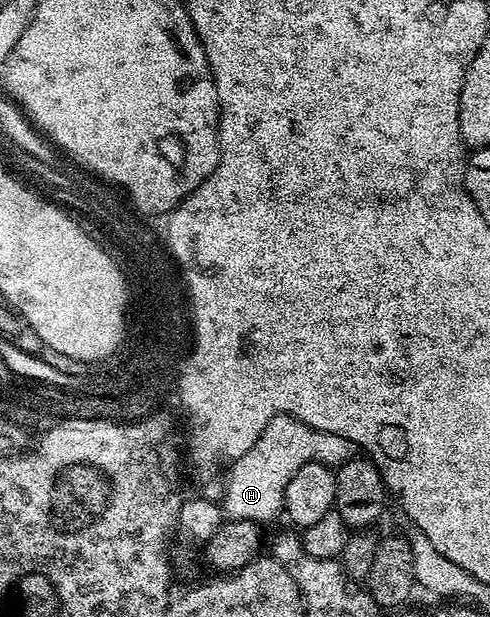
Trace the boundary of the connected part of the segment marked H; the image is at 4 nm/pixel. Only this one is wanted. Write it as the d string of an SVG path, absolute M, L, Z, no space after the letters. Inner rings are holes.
M280 415L272 418L268 422L268 426L264 426L264 430L256 438L252 450L248 450L248 454L244 454L239 460L236 460L225 477L225 515L231 520L252 520L255 522L270 520L277 512L279 515L283 511L282 499L284 498L284 490L288 486L292 474L296 474L296 470L300 470L300 466L304 466L305 464L337 466L343 460L355 459L355 456L356 446L348 438L340 438L336 434L328 434L327 432L310 428L303 420L297 420L295 416Z

